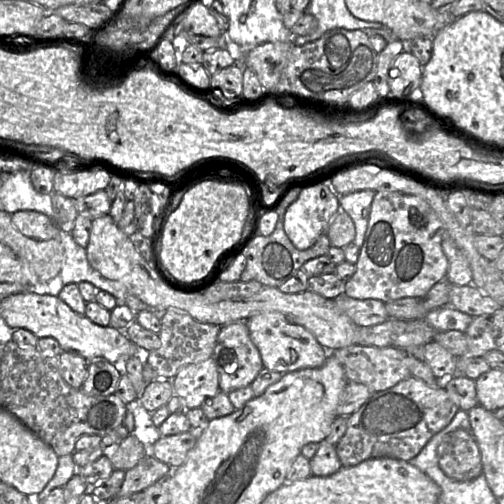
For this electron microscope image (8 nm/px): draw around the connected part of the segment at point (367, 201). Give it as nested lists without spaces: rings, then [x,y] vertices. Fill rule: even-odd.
[[[360,190],[340,196],[341,210],[348,213],[354,222],[356,236],[353,243],[358,247],[364,243],[375,194],[373,190]]]

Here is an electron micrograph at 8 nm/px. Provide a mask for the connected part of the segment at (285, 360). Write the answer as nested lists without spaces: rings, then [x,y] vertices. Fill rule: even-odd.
[[[258,313],[246,320],[250,338],[259,350],[264,368],[286,374],[288,372],[322,366],[329,355],[305,327],[290,323],[281,313]]]

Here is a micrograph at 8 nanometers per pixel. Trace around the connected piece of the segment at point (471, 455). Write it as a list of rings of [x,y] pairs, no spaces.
[[[465,429],[446,435],[438,447],[438,463],[448,477],[460,482],[473,480],[483,473],[477,441]]]

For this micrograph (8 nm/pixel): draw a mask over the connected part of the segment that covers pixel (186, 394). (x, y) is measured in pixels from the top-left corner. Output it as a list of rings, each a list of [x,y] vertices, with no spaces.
[[[210,357],[182,367],[174,377],[173,389],[175,395],[184,400],[188,409],[202,407],[207,399],[213,398],[220,391],[219,372],[214,359]]]

